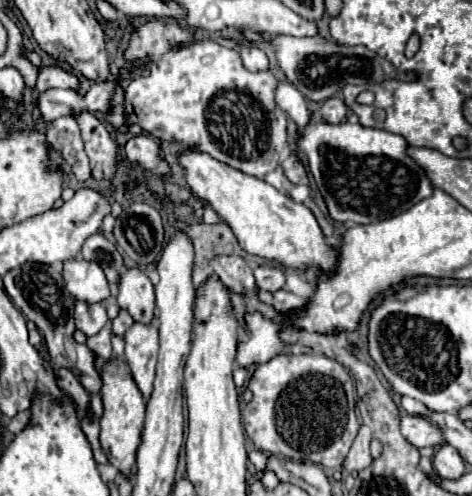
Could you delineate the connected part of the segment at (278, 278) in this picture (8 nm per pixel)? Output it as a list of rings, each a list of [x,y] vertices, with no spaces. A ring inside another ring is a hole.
[[[258,266],[254,270],[254,276],[256,276],[256,286],[262,290],[280,290],[286,282],[284,270],[276,266]]]

